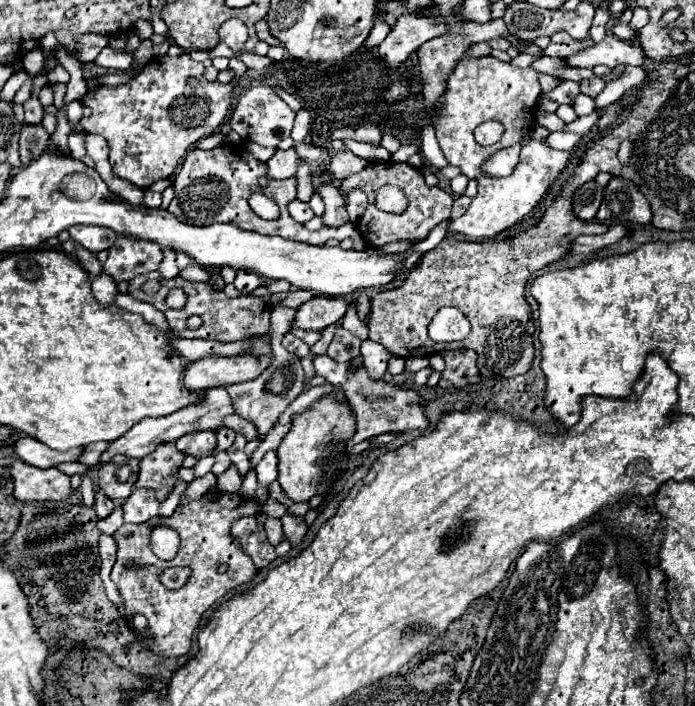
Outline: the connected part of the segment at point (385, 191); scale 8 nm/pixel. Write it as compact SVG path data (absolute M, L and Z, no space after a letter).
M383 186L377 191L377 206L387 212L403 212L407 208L407 197L397 186Z

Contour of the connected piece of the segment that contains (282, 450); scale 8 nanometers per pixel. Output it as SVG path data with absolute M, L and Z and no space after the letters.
M333 394L311 404L303 414L293 416L293 428L277 448L279 484L293 502L307 502L321 482L331 482L339 472L341 456L355 434L355 416L347 404L333 400Z

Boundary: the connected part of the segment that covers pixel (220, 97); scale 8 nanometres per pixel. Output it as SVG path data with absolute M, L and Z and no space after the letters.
M187 53L177 58L159 56L127 84L115 88L97 86L85 94L83 104L93 112L91 116L81 118L81 126L85 132L101 134L107 140L111 148L109 162L119 178L129 180L139 188L169 178L189 146L211 136L223 122L231 106L235 84L209 82L203 72L205 66L193 62Z

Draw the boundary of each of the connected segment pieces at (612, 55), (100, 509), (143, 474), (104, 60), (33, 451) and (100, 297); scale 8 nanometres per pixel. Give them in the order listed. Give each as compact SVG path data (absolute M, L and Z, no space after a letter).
M605 36L599 44L585 48L576 54L566 58L566 67L581 67L591 69L597 64L605 64L609 68L615 68L619 64L643 64L643 50L635 44L629 44L625 40Z
M97 492L95 494L95 506L93 508L95 508L95 512L97 512L99 518L105 518L115 508L115 502L109 500L107 496L103 496L103 492Z
M161 442L157 448L145 456L139 464L139 478L135 482L137 488L153 488L157 492L159 500L165 500L165 496L173 490L177 484L177 470L183 464L185 454L179 452L173 444Z
M105 46L101 50L101 54L97 56L95 60L99 66L105 66L105 68L117 68L117 70L127 70L131 66L131 54L125 54L121 50L115 50L113 46Z
M21 436L15 442L15 454L19 458L23 458L27 464L37 466L37 468L51 468L51 466L57 466L61 462L73 462L81 454L81 450L83 448L73 448L73 450L67 450L67 452L57 452L53 448L43 446L39 440L35 440L31 436Z
M107 274L93 278L93 296L99 304L115 304L115 294L119 294L117 284Z

